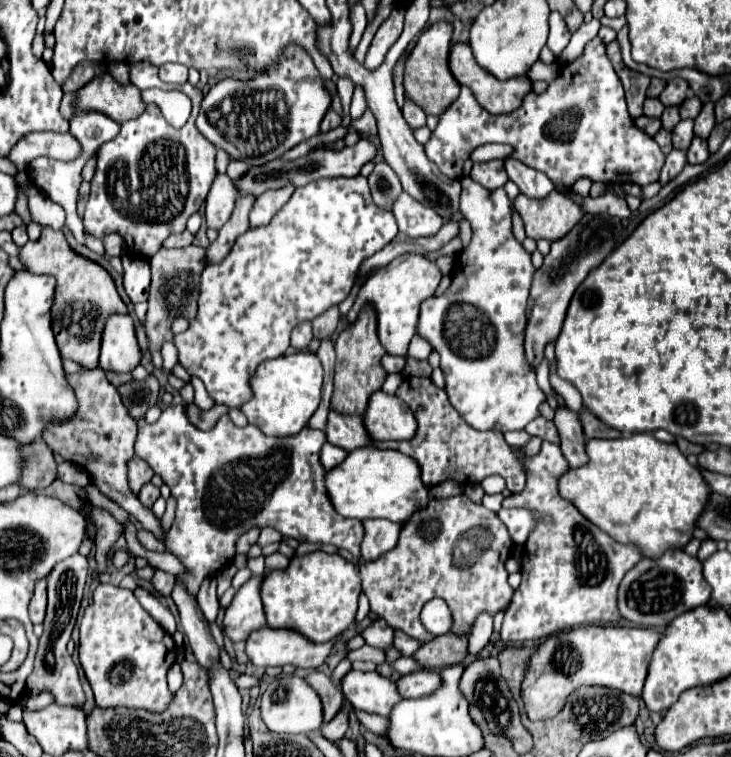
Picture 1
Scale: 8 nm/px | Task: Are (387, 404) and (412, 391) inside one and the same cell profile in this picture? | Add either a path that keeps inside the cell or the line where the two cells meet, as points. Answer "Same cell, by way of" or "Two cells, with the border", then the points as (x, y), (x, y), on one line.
Two cells, with the border (373, 442), (410, 440), (416, 434), (417, 421), (413, 412), (395, 394)

